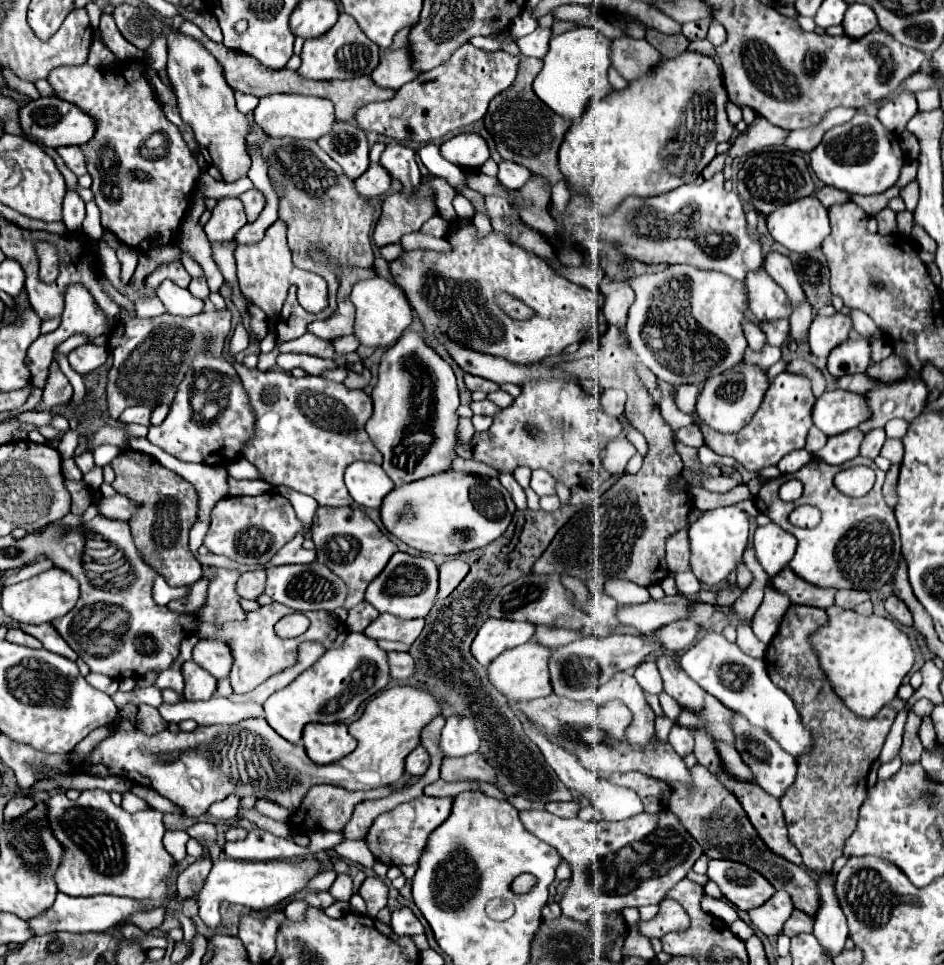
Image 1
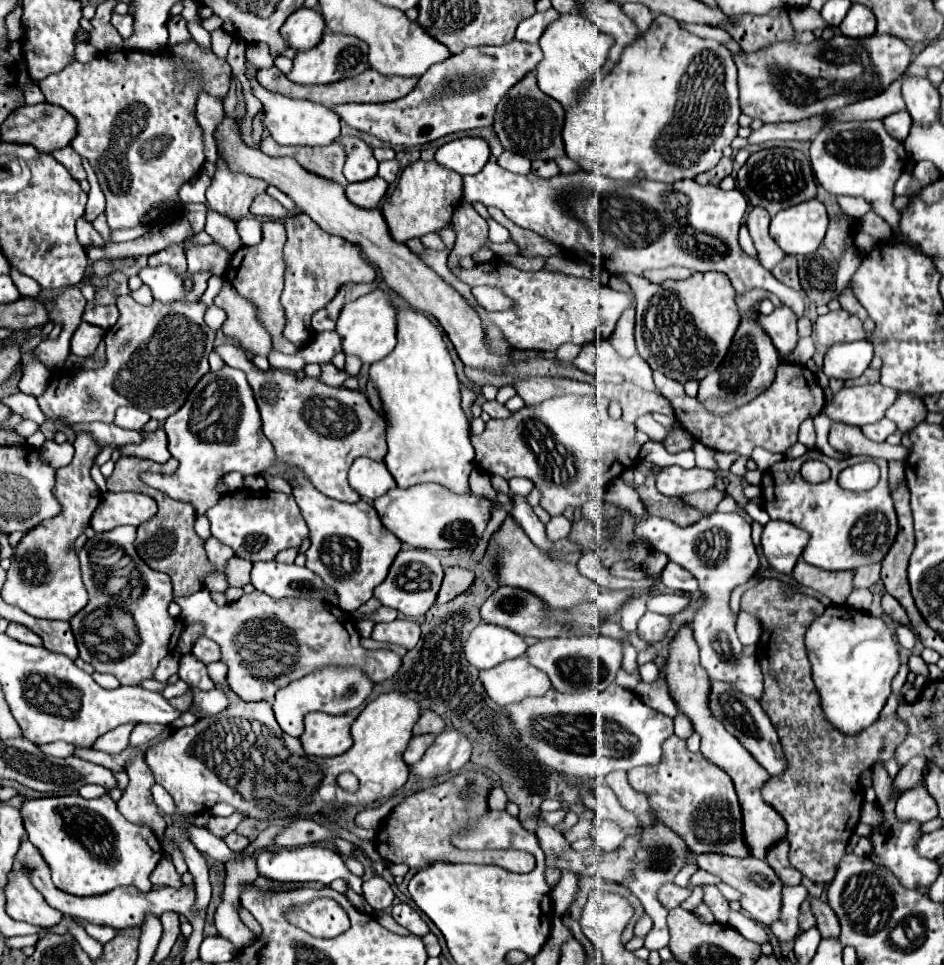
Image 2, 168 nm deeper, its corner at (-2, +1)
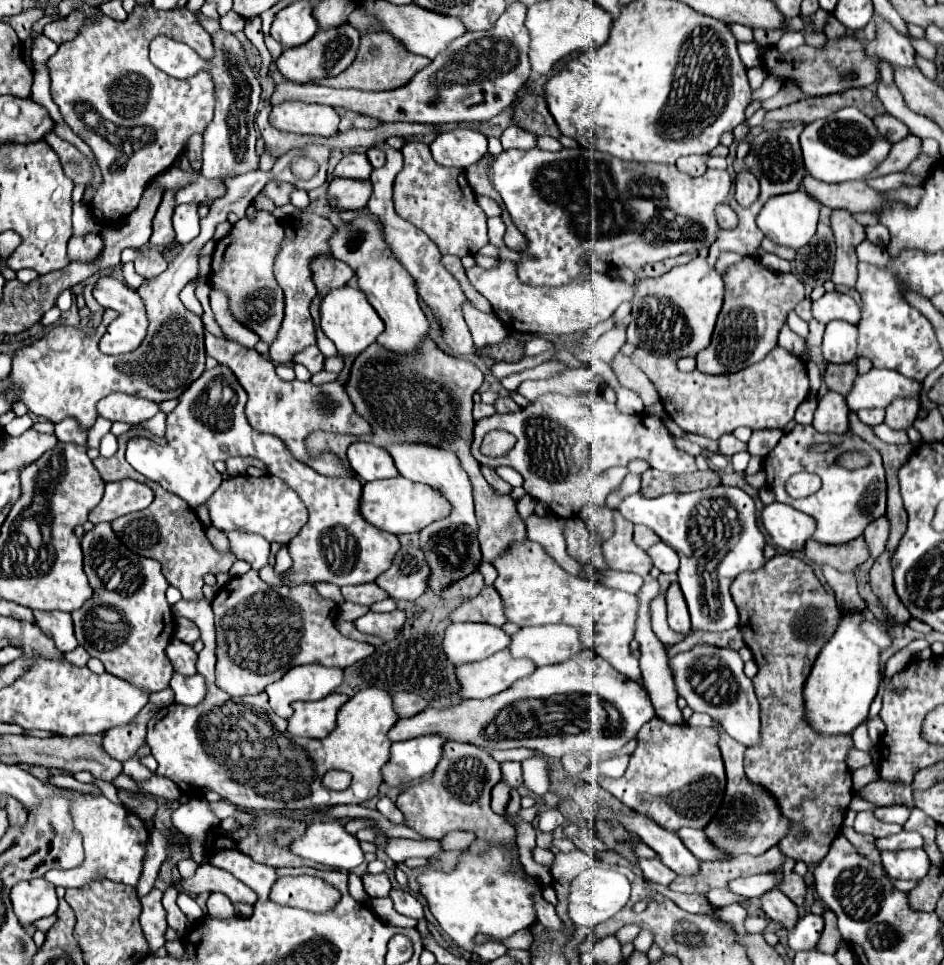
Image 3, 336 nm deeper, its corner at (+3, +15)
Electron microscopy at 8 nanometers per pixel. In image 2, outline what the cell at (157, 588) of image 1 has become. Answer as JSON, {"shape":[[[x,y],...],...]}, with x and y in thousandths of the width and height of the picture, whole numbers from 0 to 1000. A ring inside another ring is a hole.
{"shape":[[[212,610],[208,617],[184,619],[184,623],[193,629],[195,646],[214,644],[218,648],[216,658],[233,668],[235,687],[242,689],[239,706],[242,706],[244,714],[256,726],[288,726],[294,714],[303,712],[305,708],[318,704],[326,697],[347,691],[347,689],[381,691],[381,695],[386,695],[386,699],[390,699],[390,704],[400,708],[400,706],[415,702],[424,693],[424,687],[426,687],[426,683],[415,675],[386,673],[381,668],[381,658],[375,650],[375,639],[371,635],[364,635],[360,629],[339,623],[339,621],[288,621],[286,617],[267,612],[265,617],[256,617],[248,625],[239,625],[237,629],[231,629],[222,621],[220,610]]]}

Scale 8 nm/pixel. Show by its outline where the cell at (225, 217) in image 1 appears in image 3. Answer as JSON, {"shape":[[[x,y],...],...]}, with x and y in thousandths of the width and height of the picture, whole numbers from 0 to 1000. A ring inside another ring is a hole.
{"shape":[[[232,32],[230,36],[226,36],[226,45],[230,51],[228,61],[224,65],[215,63],[215,72],[221,72],[221,76],[226,78],[226,84],[230,90],[230,96],[228,96],[230,107],[228,107],[228,121],[219,130],[219,136],[215,138],[217,150],[215,150],[213,181],[219,185],[238,188],[240,183],[249,183],[249,181],[257,181],[274,175],[274,161],[270,156],[272,136],[270,136],[268,123],[274,109],[276,88],[274,88],[272,76],[262,65],[255,42],[249,36],[240,32]]]}

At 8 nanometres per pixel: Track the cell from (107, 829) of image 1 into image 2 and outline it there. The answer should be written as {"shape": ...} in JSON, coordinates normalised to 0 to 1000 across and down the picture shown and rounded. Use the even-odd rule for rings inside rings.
{"shape":[[[85,824],[25,828],[21,842],[25,849],[25,859],[30,863],[30,869],[42,880],[47,892],[53,896],[55,913],[64,923],[81,930],[110,927],[123,919],[136,919],[136,917],[146,919],[148,923],[159,923],[157,909],[172,888],[172,878],[165,865],[161,863],[161,859],[131,849],[131,845],[125,840],[117,824],[104,828],[89,828]]]}

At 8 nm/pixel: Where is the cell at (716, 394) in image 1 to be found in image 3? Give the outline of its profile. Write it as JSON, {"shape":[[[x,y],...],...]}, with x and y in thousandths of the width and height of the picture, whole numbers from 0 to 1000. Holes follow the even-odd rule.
{"shape":[[[787,266],[785,273],[776,275],[768,283],[768,314],[760,331],[760,339],[753,351],[753,358],[738,368],[738,382],[749,389],[772,389],[779,384],[787,384],[813,370],[819,360],[823,360],[823,347],[829,339],[834,324],[842,320],[842,316],[851,312],[851,293],[840,283],[819,283],[813,277],[808,277],[798,266]]]}

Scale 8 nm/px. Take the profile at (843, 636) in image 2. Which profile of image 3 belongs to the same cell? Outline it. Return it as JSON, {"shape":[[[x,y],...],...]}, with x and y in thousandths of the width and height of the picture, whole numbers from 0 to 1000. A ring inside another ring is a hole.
{"shape":[[[893,635],[880,662],[874,666],[863,683],[857,704],[853,706],[851,722],[855,747],[872,762],[901,760],[908,751],[918,747],[921,731],[929,720],[933,706],[933,670],[916,660],[912,648],[918,644],[916,635]]]}

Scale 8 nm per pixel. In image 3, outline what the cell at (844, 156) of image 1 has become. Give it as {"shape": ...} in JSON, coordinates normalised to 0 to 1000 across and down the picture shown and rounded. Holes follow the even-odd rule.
{"shape":[[[895,111],[874,123],[853,130],[849,138],[849,154],[853,175],[859,183],[874,190],[908,188],[925,179],[931,169],[942,161],[944,146],[927,132],[925,123],[906,111]]]}

